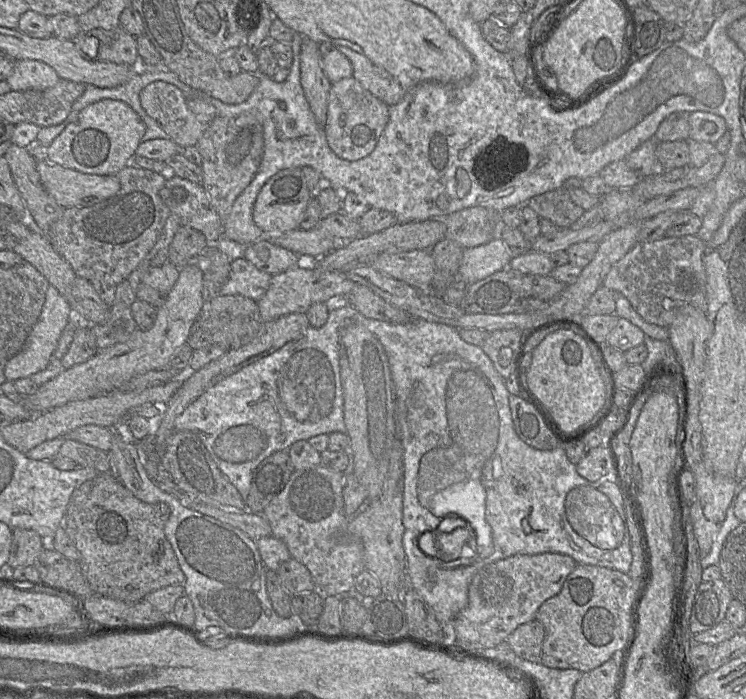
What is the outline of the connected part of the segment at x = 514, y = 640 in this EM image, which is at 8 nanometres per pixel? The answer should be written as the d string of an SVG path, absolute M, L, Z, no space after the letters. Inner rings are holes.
M537 619L519 625L506 639L507 644L520 658L540 662L544 626Z

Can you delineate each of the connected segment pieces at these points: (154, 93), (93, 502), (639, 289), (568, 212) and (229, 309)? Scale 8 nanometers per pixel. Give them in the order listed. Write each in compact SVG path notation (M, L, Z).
M155 81L148 84L140 92L140 102L146 114L154 119L168 137L181 148L196 146L210 126L209 122L200 121L197 115L189 109L186 97L173 84L164 81Z
M98 473L87 496L69 502L66 515L61 519L61 526L80 554L80 566L93 594L133 604L160 588L170 585L183 586L185 575L164 533L169 514L170 510L166 504L139 500L111 473Z
M697 235L663 236L654 241L638 242L612 266L602 285L622 293L634 310L651 324L669 327L675 320L677 311L685 306L693 306L706 314L706 273L703 264L705 247L706 242Z
M564 186L533 196L525 204L540 218L549 219L558 228L569 227L584 213L584 209L571 200Z
M218 295L204 302L202 310L191 327L187 344L198 350L219 346L226 351L238 349L251 342L263 326L257 302L241 295Z

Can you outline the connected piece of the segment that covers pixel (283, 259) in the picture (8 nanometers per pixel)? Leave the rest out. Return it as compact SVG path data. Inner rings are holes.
M259 239L248 244L243 258L271 276L302 265L302 259L298 255L266 239Z

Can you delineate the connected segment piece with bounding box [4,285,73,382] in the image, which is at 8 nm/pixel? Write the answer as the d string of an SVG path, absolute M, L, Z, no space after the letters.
M49 285L37 322L31 329L22 349L10 358L5 365L4 375L6 380L14 382L44 370L57 347L62 331L72 318L73 312L70 304L54 286Z

